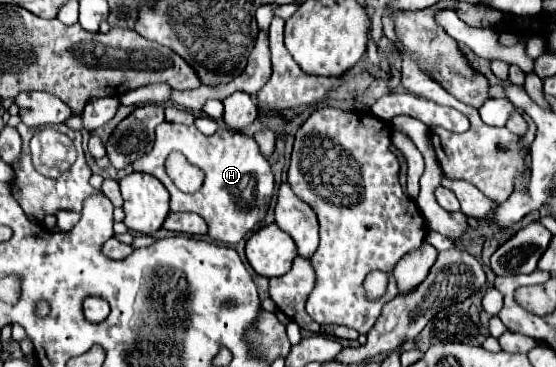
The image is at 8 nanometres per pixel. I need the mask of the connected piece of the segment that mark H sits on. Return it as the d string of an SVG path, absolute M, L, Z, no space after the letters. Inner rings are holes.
M164 122L156 128L154 148L146 156L138 158L132 166L138 172L148 172L156 176L168 188L172 212L200 214L208 224L210 238L224 244L240 242L248 232L256 230L258 224L262 224L274 192L274 174L270 170L268 160L260 154L256 140L252 136L228 128L220 128L216 134L204 136L196 126ZM172 150L182 152L188 158L188 162L204 170L206 180L200 192L184 194L168 178L164 162Z

